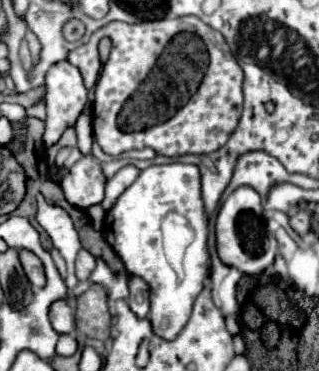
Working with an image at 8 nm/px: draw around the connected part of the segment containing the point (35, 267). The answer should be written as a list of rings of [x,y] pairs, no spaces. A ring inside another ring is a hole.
[[[19,249],[19,261],[21,261],[23,269],[25,269],[27,279],[29,279],[35,287],[43,287],[43,283],[45,283],[45,273],[43,273],[43,265],[41,265],[39,257],[33,255],[33,253],[27,251],[27,249]]]

